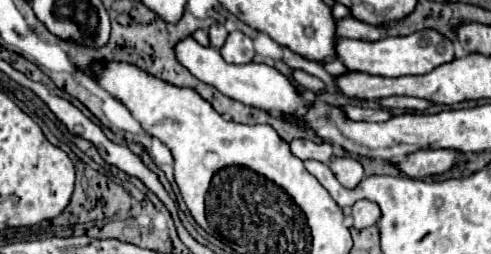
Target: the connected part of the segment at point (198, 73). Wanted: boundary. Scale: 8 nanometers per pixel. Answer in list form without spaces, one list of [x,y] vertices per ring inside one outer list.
[[[188,37],[176,45],[176,57],[194,77],[216,87],[224,95],[228,95],[228,97],[244,103],[244,105],[250,105],[250,107],[256,107],[256,109],[262,109],[262,111],[268,111],[274,115],[278,113],[280,117],[294,117],[298,123],[308,113],[308,109],[312,105],[312,99],[308,101],[308,97],[304,93],[300,93],[290,83],[290,79],[286,75],[282,75],[278,69],[264,65],[264,63],[228,65],[216,49],[202,47],[192,37]]]

